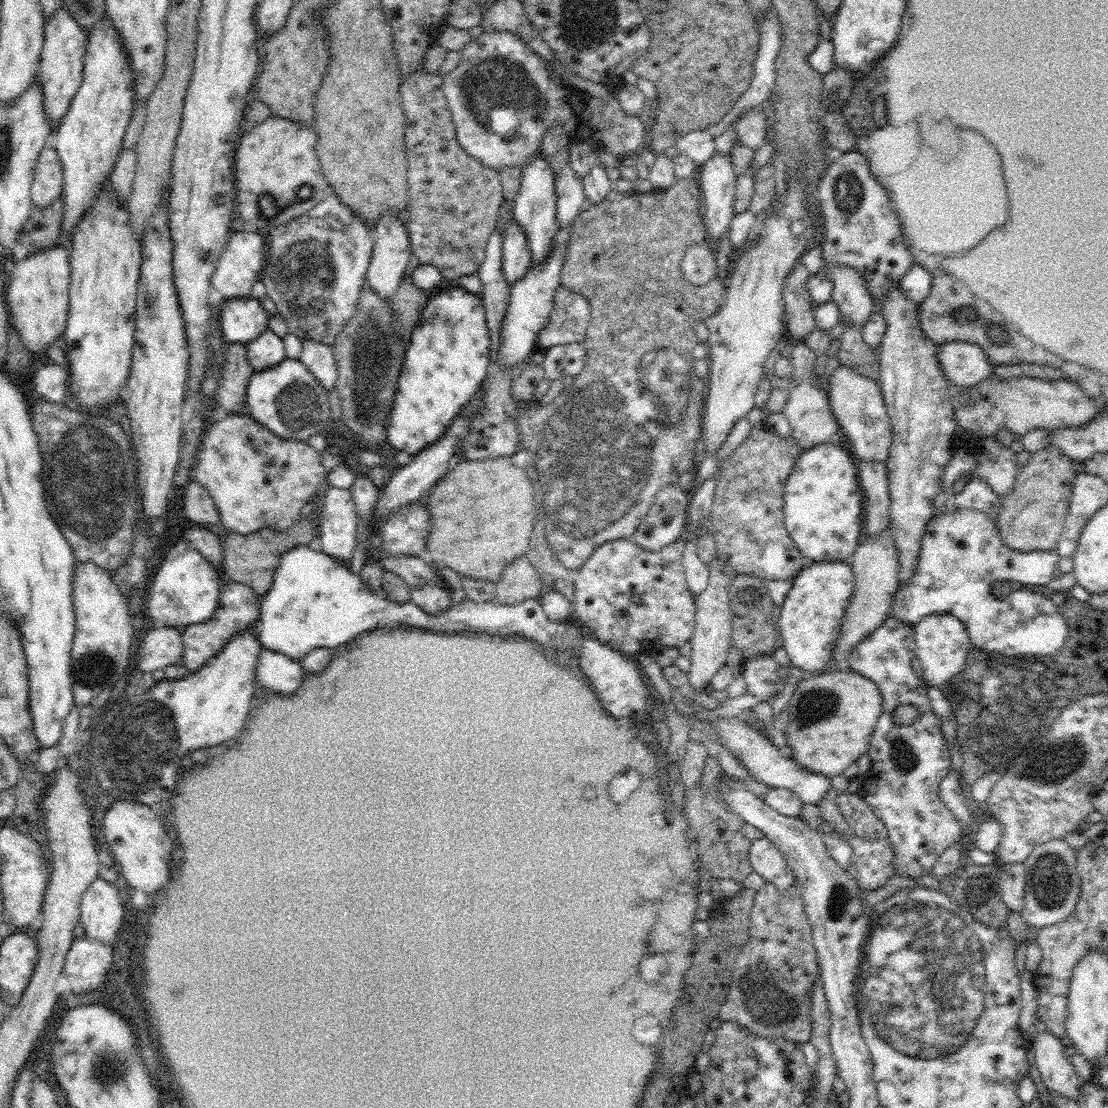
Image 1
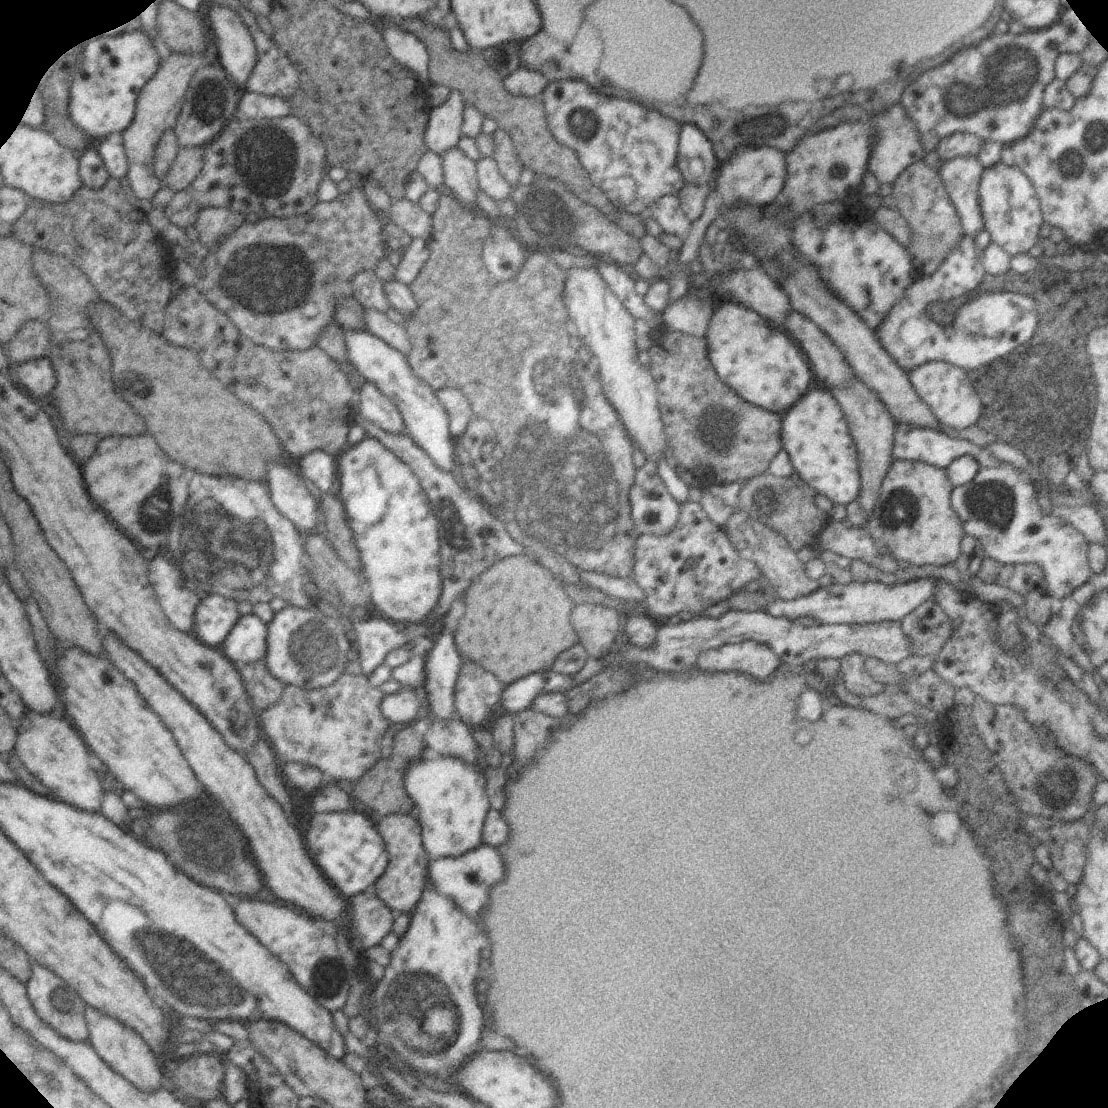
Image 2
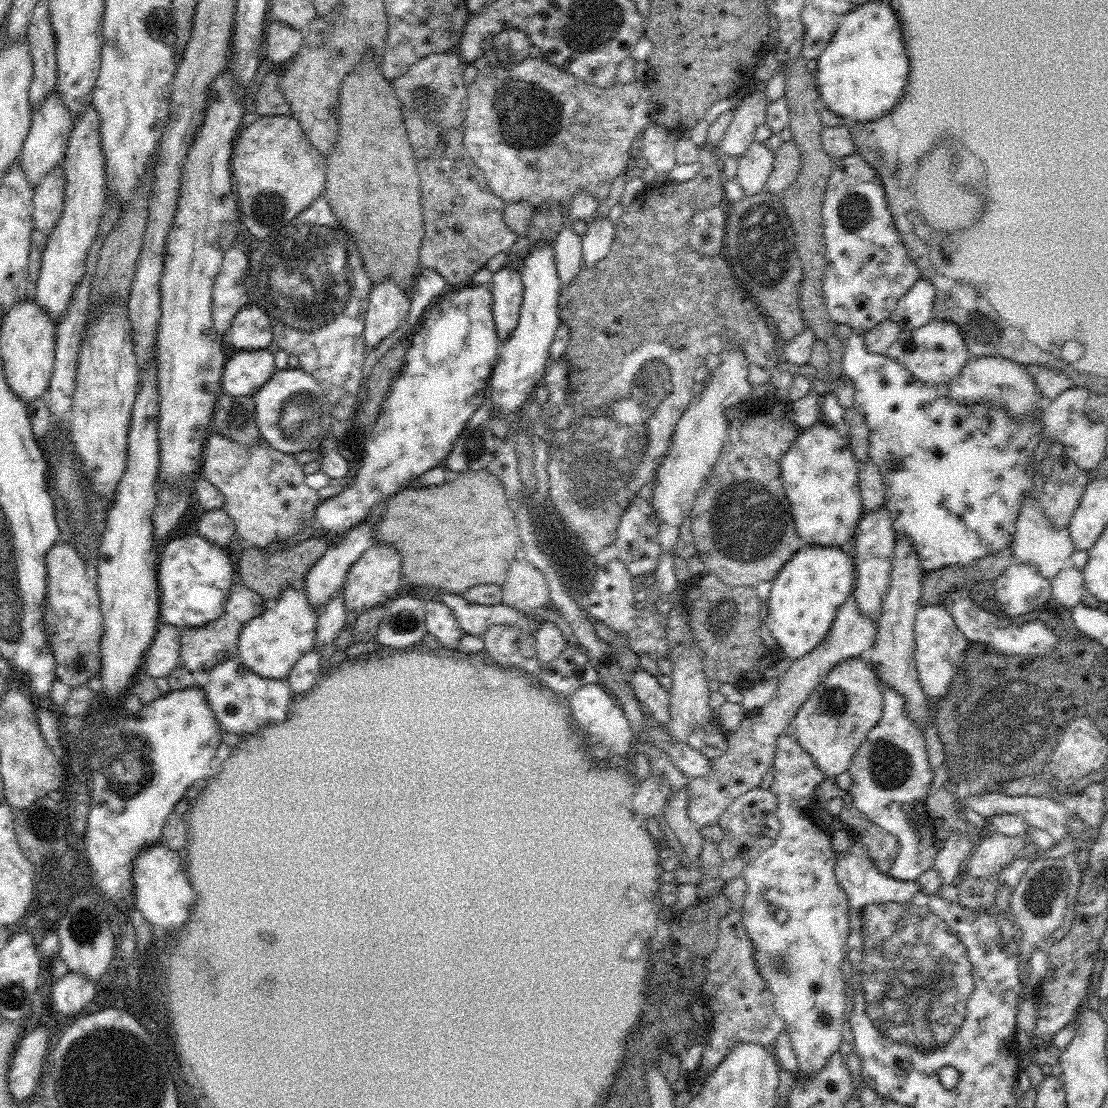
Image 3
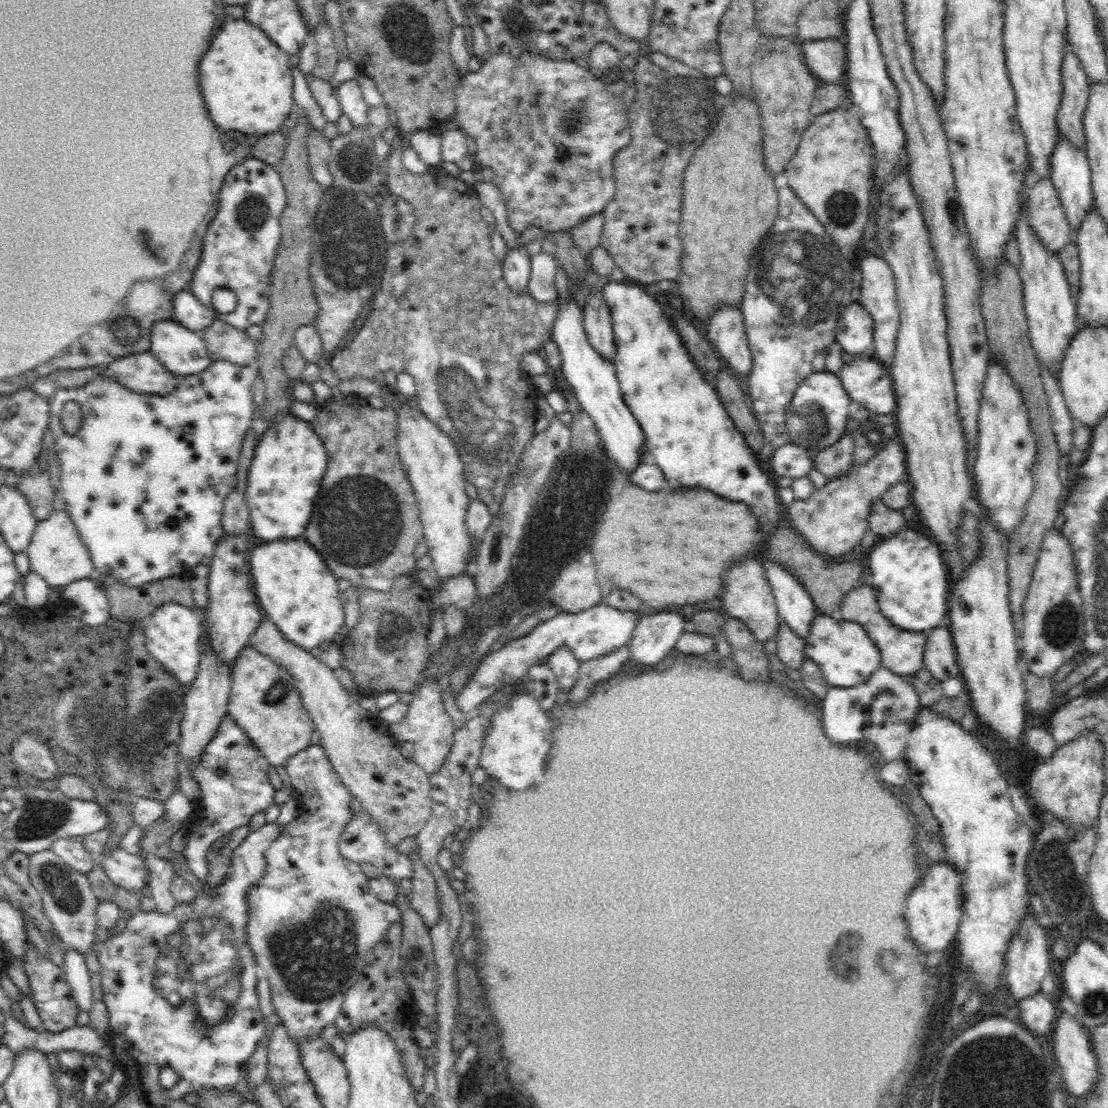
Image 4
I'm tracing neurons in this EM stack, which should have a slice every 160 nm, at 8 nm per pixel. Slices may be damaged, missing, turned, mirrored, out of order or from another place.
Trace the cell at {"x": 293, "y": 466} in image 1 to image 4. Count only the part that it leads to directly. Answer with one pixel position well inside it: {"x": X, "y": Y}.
{"x": 834, "y": 518}

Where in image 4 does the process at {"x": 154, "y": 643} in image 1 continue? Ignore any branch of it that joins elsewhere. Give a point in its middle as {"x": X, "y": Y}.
{"x": 939, "y": 656}

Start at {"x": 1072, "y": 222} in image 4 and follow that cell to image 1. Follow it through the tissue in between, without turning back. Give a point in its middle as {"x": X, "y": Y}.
{"x": 61, "y": 74}

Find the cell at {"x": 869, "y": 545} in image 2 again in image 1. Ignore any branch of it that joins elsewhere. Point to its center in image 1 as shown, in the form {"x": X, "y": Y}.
{"x": 760, "y": 673}

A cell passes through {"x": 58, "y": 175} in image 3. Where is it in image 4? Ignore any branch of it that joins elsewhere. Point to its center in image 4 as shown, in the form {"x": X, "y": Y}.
{"x": 1045, "y": 217}

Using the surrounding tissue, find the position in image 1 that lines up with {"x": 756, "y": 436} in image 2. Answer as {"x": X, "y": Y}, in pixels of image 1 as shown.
{"x": 769, "y": 551}

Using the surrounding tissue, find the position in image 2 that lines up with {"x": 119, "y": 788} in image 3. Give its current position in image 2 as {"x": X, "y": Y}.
{"x": 434, "y": 1048}

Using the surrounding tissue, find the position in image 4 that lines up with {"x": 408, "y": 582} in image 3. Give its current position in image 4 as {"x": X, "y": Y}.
{"x": 699, "y": 582}

